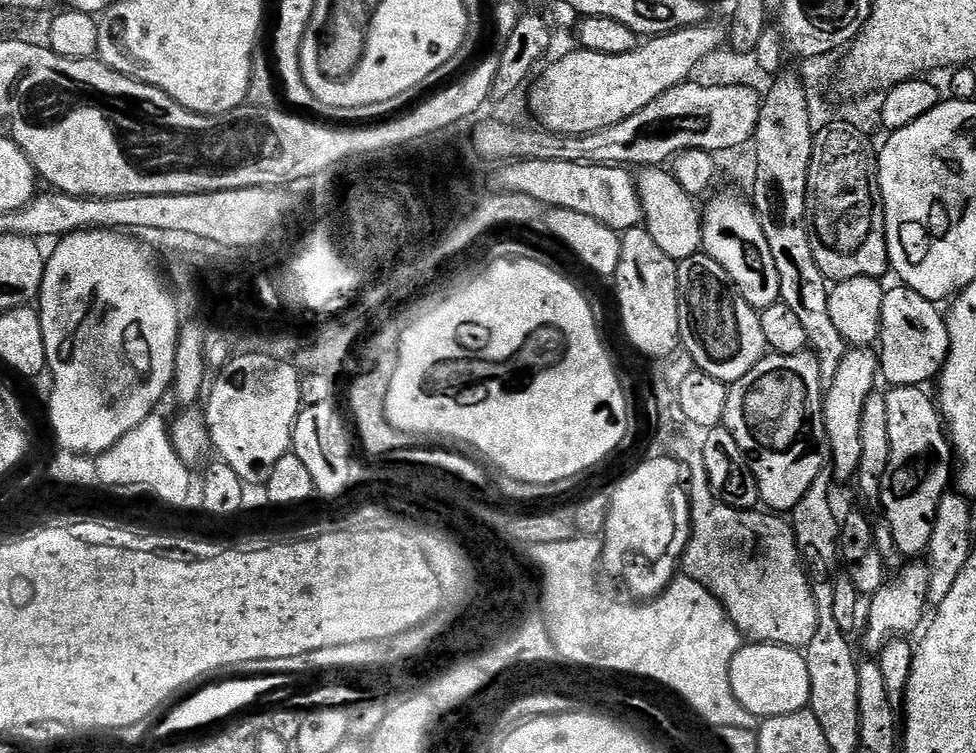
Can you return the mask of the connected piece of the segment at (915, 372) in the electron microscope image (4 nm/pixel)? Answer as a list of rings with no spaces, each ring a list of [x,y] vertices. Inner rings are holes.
[[[903,286],[888,288],[882,302],[880,338],[878,341],[878,372],[885,385],[902,386],[927,385],[927,380],[935,381],[948,357],[948,326],[933,301],[922,298],[914,290]]]

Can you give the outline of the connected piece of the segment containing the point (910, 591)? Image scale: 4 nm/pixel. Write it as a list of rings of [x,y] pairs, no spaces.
[[[916,558],[905,563],[893,576],[896,576],[893,580],[892,577],[885,579],[883,586],[871,596],[866,604],[866,612],[868,608],[868,629],[864,632],[864,648],[868,651],[868,654],[880,653],[884,644],[893,637],[911,637],[911,632],[916,627],[919,629],[925,623],[924,608],[929,607],[929,565],[923,559]]]

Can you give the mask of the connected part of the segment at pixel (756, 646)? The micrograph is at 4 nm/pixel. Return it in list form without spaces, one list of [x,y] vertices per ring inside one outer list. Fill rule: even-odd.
[[[750,642],[742,646],[730,662],[730,686],[734,690],[734,698],[738,698],[738,702],[742,702],[742,706],[746,706],[746,710],[760,720],[805,711],[810,703],[810,674],[805,655],[799,649],[777,644]]]

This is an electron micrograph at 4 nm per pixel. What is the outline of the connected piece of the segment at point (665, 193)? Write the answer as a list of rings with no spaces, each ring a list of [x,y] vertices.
[[[645,167],[640,173],[642,173],[641,176],[635,177],[636,189],[644,211],[642,224],[647,228],[650,238],[658,242],[659,248],[671,260],[679,262],[697,255],[702,248],[700,243],[702,212],[697,201],[679,185],[671,171],[663,167]]]

